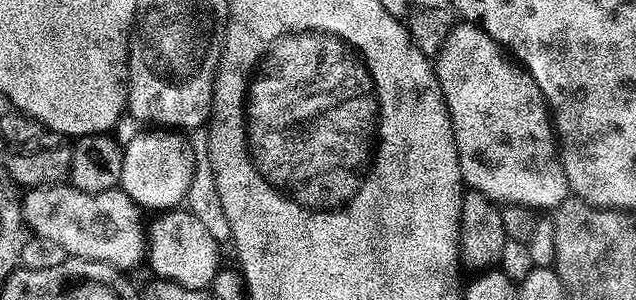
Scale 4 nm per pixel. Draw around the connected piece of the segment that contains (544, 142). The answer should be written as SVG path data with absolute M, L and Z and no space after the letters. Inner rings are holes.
M463 21L457 22L434 56L436 84L452 127L452 141L463 186L469 192L484 195L497 205L510 207L548 207L555 209L565 202L568 191L560 170L558 148L552 130L552 121L547 106L536 103L540 90L519 63L506 54L503 47L480 27Z

